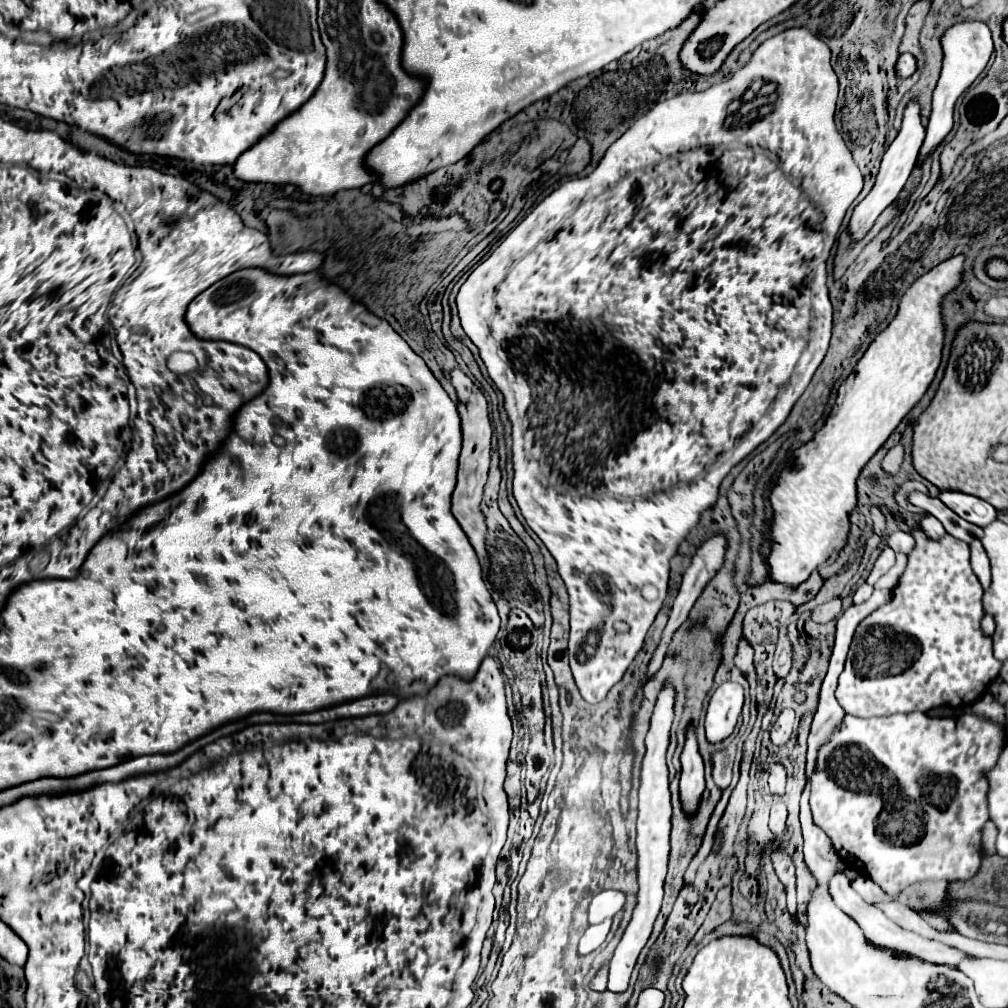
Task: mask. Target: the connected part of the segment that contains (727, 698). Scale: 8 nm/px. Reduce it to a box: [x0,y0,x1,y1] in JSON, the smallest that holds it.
[705,683,743,743]

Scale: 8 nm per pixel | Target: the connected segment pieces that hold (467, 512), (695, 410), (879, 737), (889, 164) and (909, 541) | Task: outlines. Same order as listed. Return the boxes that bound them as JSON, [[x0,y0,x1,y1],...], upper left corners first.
[[451,371,491,559],[457,27,863,703],[811,713,1005,895],[849,99,925,239],[887,531,915,555]]

